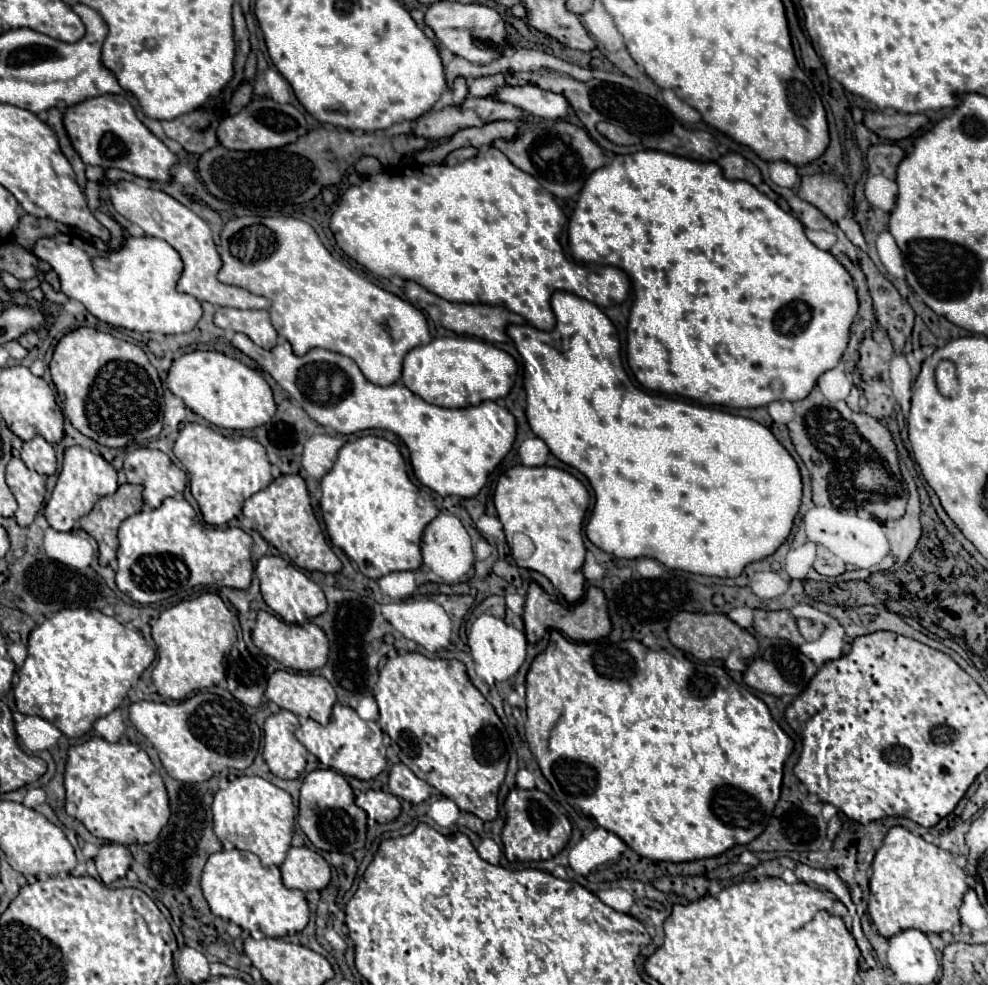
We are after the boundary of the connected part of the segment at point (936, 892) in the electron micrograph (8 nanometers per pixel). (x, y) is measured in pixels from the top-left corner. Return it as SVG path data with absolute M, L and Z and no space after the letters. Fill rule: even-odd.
M892 826L872 862L868 912L876 930L886 938L906 928L942 934L960 924L958 908L966 890L966 874L950 852L902 826Z

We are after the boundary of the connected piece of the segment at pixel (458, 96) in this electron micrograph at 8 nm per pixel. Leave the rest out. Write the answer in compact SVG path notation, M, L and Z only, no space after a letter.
M458 76L456 80L454 80L454 104L460 104L466 96L468 96L468 86L466 86L466 78L462 78L462 76Z

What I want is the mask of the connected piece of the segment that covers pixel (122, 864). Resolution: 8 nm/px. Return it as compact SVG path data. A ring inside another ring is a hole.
M108 842L108 844L100 846L100 852L94 858L94 862L96 862L96 870L102 878L102 882L112 884L114 880L126 876L130 862L132 862L132 854L126 846Z

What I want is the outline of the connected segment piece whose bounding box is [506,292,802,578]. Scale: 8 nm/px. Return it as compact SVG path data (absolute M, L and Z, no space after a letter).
M554 292L552 296L552 310L556 316L556 326L550 332L540 332L534 330L532 326L524 324L524 326L508 326L506 334L508 338L514 342L516 350L520 352L522 360L524 360L524 390L526 390L526 418L528 424L532 428L532 432L538 438L544 438L544 442L548 444L550 452L562 460L564 464L576 468L578 472L582 472L590 486L594 488L596 494L596 504L592 510L592 516L586 524L586 536L588 540L602 548L608 554L614 554L616 558L640 558L640 556L648 556L648 558L656 558L658 562L662 562L666 568L672 570L686 570L686 572L694 572L694 574L706 574L706 576L720 576L720 578L736 578L742 574L744 566L756 560L766 558L768 554L772 554L790 534L792 530L792 522L794 516L798 512L800 506L800 498L802 498L802 482L800 482L800 470L794 462L794 458L784 450L784 446L772 436L772 432L768 428L764 428L762 424L750 420L750 418L742 418L742 416L734 416L722 410L710 410L710 408L702 408L690 402L682 402L682 400L668 400L662 396L652 396L646 394L638 388L630 388L628 386L628 378L622 372L620 366L620 342L614 336L614 326L608 320L608 316L592 302L570 294L570 292Z

